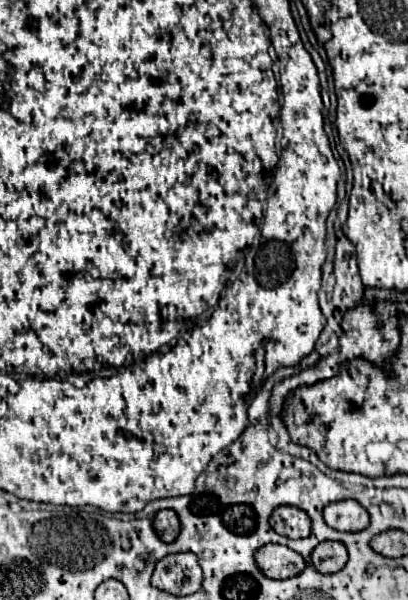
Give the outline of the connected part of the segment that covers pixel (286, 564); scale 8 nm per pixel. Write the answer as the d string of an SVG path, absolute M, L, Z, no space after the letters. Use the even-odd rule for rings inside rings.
M265 545L255 555L259 569L271 579L291 579L305 569L305 559L285 545Z

